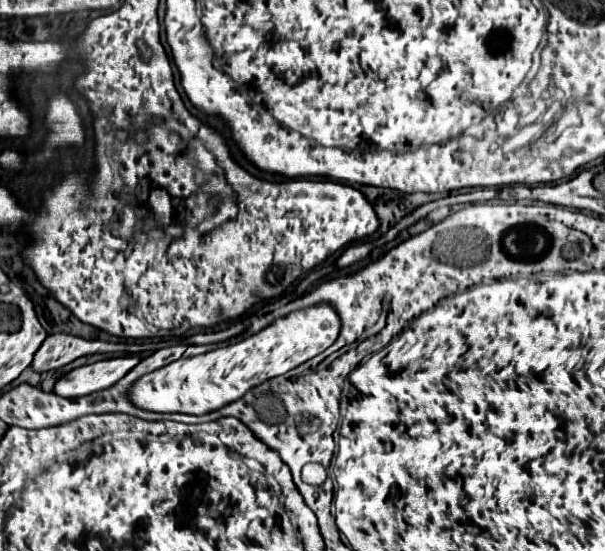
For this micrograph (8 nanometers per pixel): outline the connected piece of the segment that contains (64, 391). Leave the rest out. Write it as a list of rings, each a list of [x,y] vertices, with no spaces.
[[[119,356],[75,368],[55,384],[53,392],[65,398],[79,398],[111,388],[117,380],[121,380],[121,376],[125,376],[139,362],[141,362],[139,356]]]

